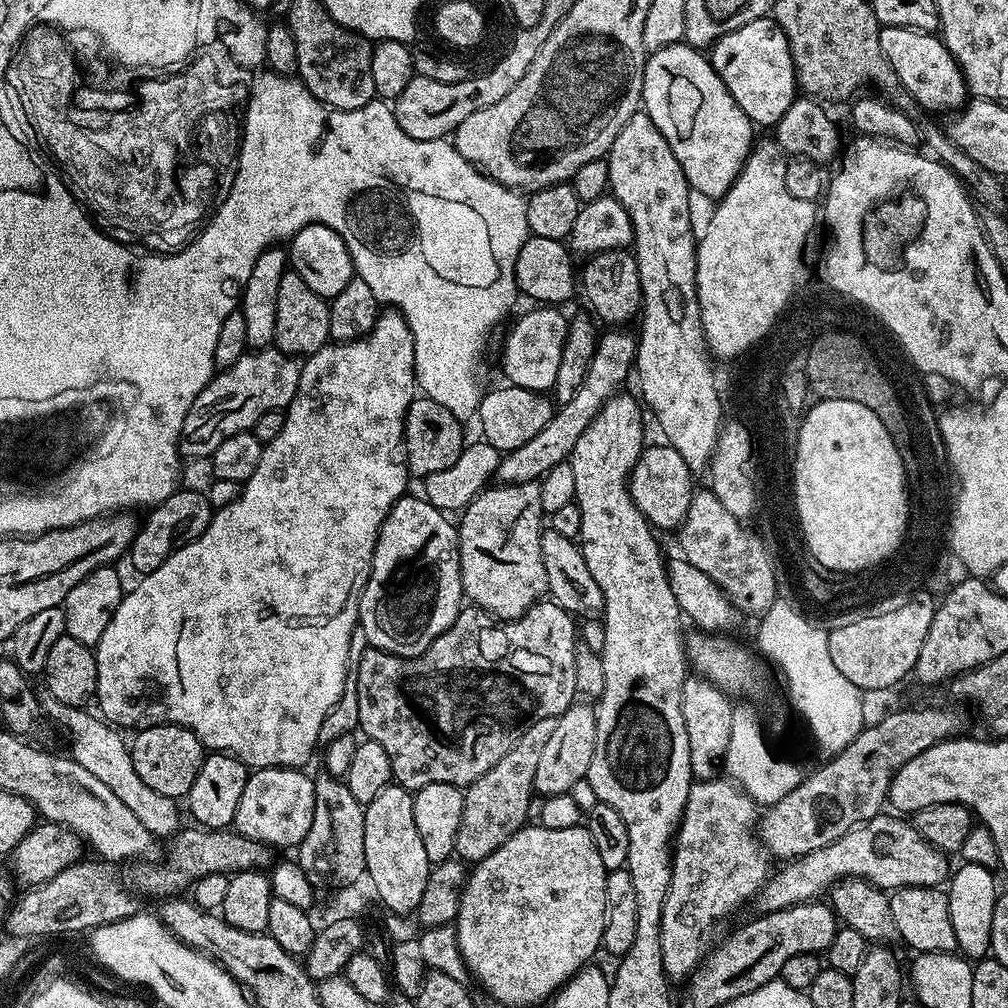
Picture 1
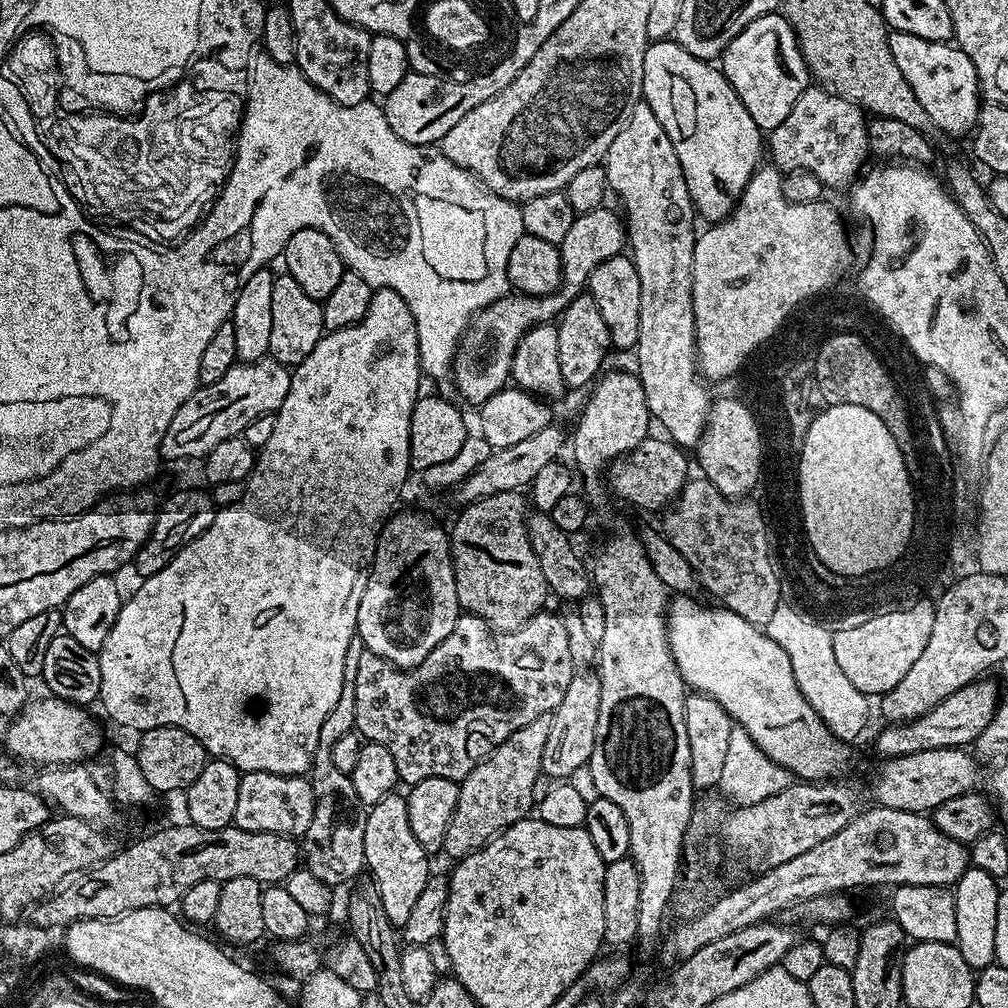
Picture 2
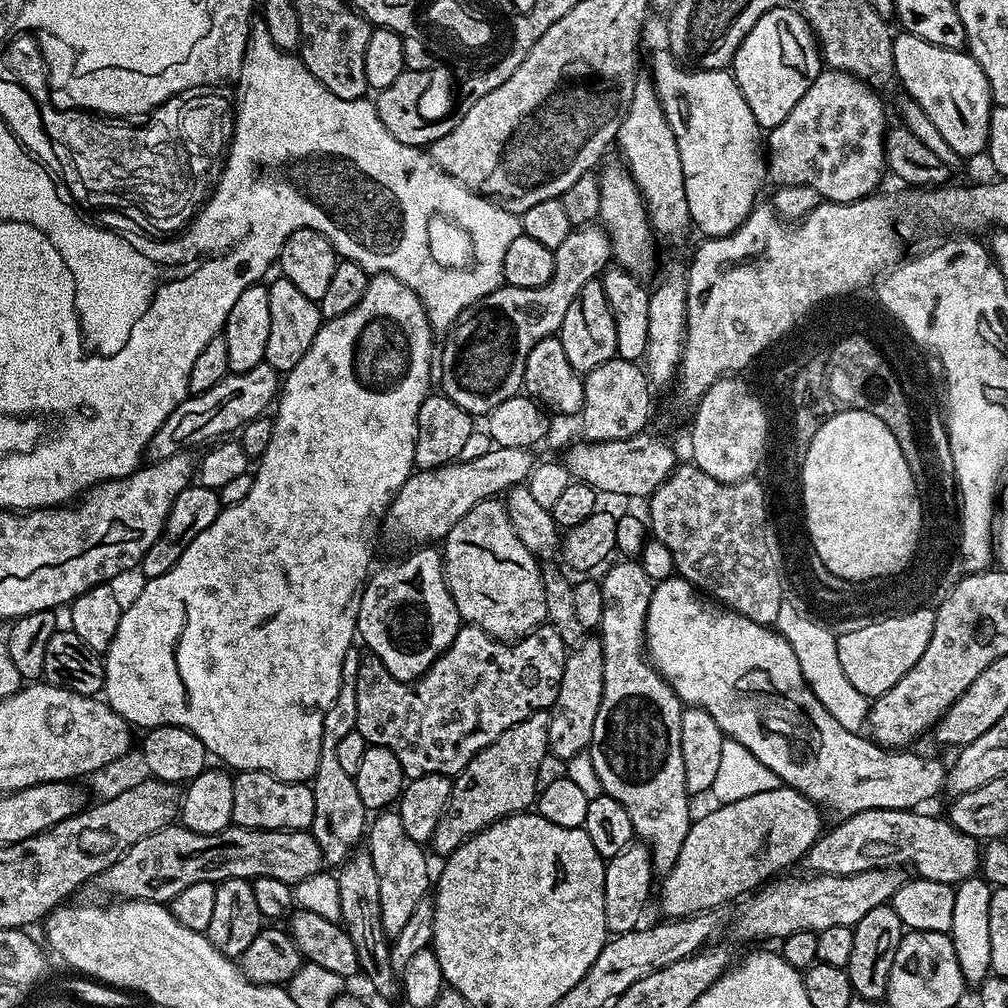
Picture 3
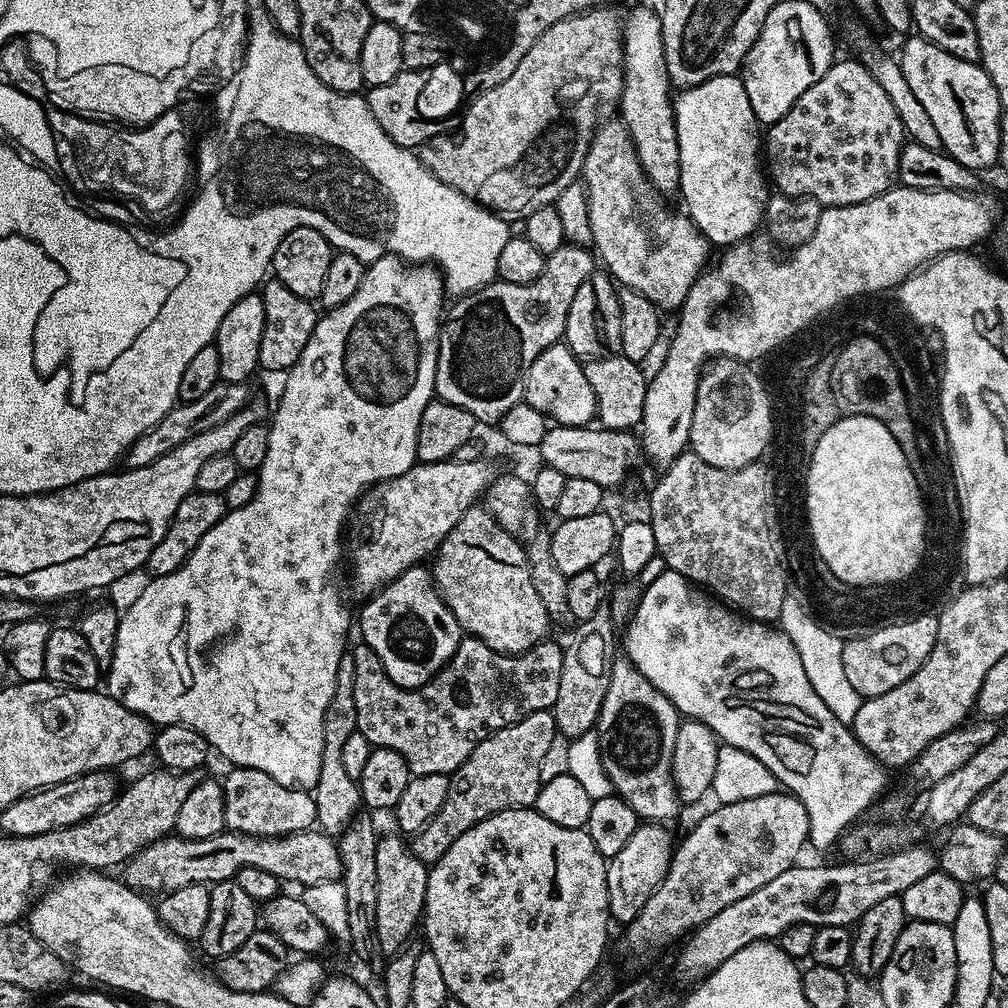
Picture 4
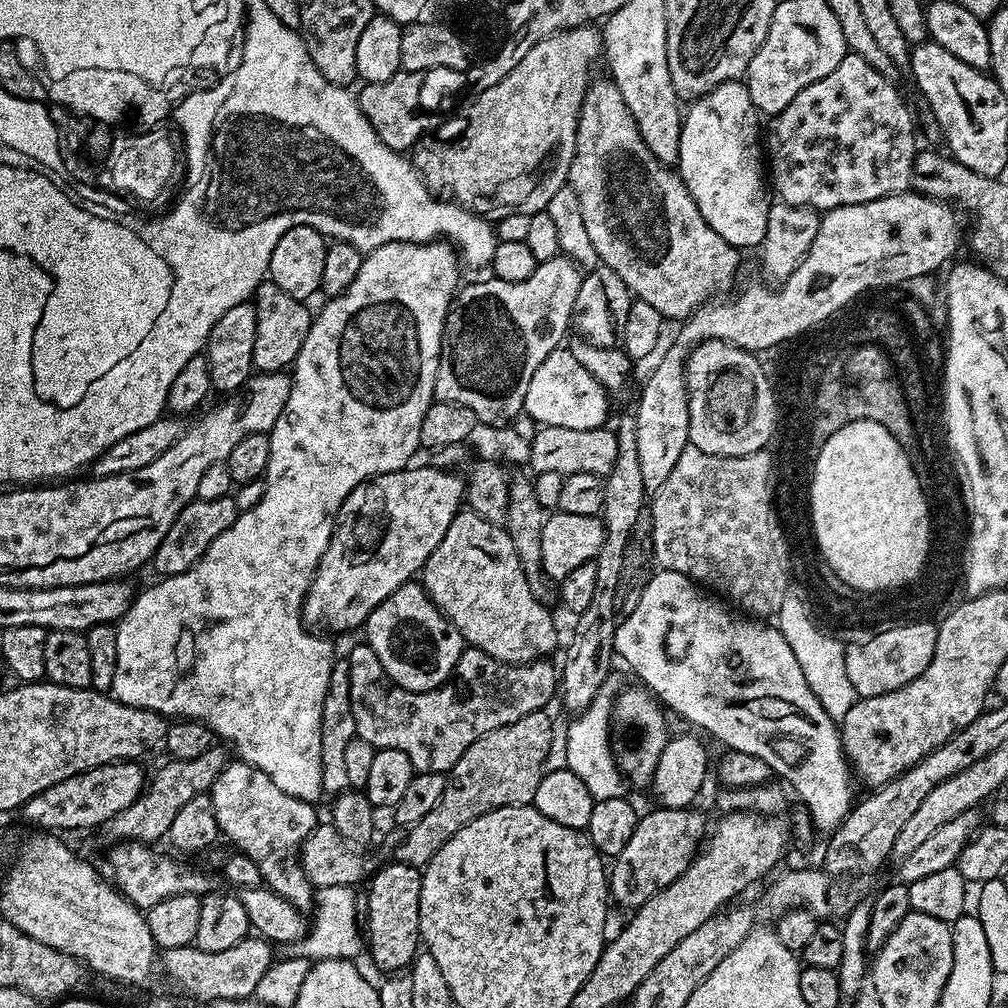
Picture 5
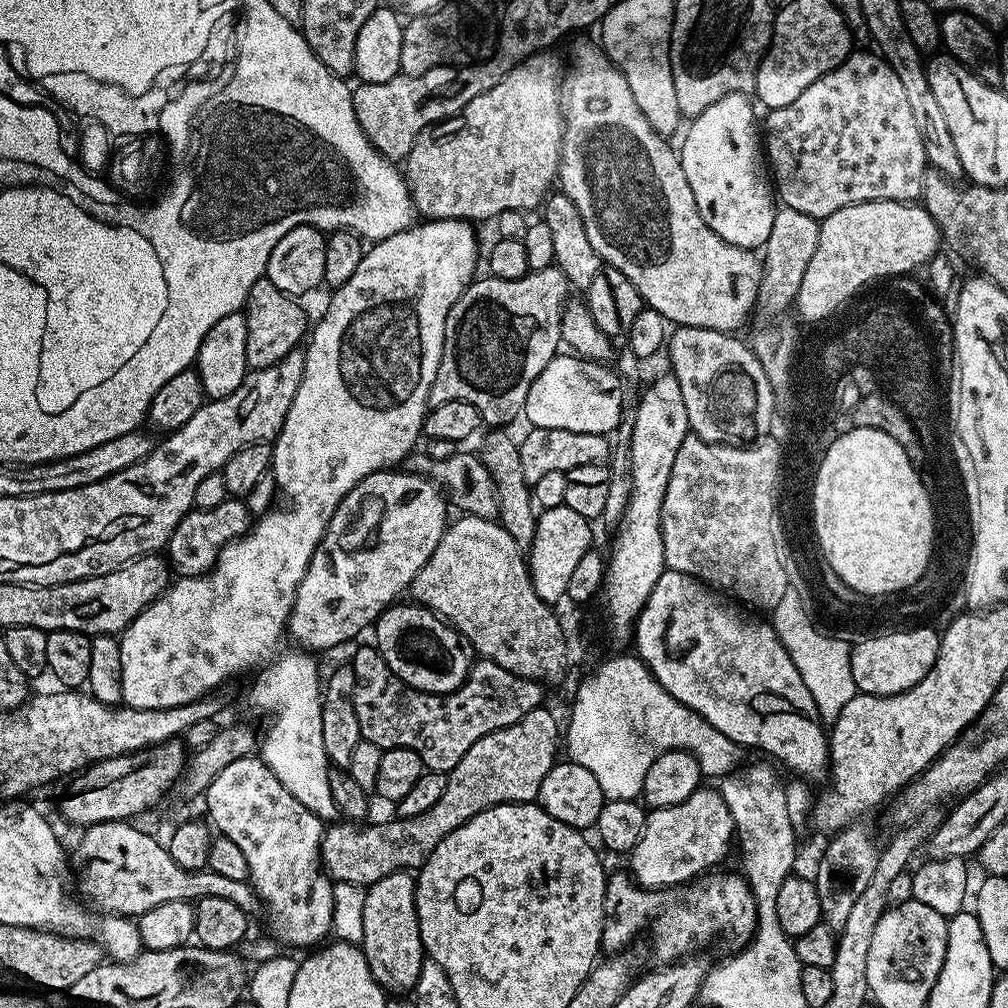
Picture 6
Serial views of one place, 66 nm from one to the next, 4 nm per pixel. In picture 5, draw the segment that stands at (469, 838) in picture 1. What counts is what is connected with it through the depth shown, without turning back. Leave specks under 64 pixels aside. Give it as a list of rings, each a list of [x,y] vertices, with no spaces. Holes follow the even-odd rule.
[[[543,710],[534,714],[526,714],[526,718],[518,718],[518,722],[498,726],[498,730],[490,730],[490,734],[478,738],[478,742],[470,745],[466,754],[462,754],[462,758],[458,758],[452,771],[447,773],[448,781],[446,790],[442,794],[442,802],[434,806],[434,810],[430,810],[426,818],[407,825],[401,831],[404,833],[401,834],[400,841],[396,844],[395,859],[412,868],[423,869],[424,865],[430,862],[430,858],[434,858],[434,854],[438,854],[438,850],[442,850],[442,846],[450,842],[450,838],[454,838],[458,830],[462,830],[462,826],[474,822],[474,818],[495,808],[518,806],[519,804],[531,805],[538,791],[539,782],[546,773],[544,763],[549,753],[550,740],[551,718]]]

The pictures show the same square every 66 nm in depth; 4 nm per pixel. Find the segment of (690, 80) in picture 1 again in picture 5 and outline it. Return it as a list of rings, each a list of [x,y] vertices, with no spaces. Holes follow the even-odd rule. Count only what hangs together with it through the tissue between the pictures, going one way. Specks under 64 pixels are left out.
[[[731,80],[719,84],[699,100],[691,101],[683,113],[680,125],[680,177],[690,190],[702,218],[706,218],[708,225],[722,234],[726,242],[741,250],[763,245],[770,207],[770,188],[766,183],[766,164],[762,159],[762,120],[760,124],[759,119],[761,117],[750,98],[747,83]]]

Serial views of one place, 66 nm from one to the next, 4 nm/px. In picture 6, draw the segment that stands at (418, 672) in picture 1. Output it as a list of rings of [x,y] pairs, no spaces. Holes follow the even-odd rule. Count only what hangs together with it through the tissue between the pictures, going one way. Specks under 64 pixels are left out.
[[[375,646],[358,649],[350,657],[350,663],[354,670],[354,714],[358,714],[361,737],[383,749],[414,750],[414,754],[422,758],[425,769],[430,772],[451,772],[454,766],[458,766],[458,762],[462,762],[462,754],[466,754],[466,750],[470,750],[478,738],[486,738],[486,734],[518,722],[530,714],[530,710],[541,707],[546,700],[543,683],[528,680],[525,676],[514,674],[494,661],[483,658],[473,663],[464,685],[452,692],[420,692],[403,684],[382,658],[380,649]]]

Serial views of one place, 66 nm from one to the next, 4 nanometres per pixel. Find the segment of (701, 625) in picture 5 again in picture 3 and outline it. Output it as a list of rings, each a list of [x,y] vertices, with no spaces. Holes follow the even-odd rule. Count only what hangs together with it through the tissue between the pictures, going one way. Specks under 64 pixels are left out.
[[[673,574],[668,580],[657,583],[653,587],[650,610],[646,614],[644,642],[649,660],[662,673],[664,680],[676,692],[680,701],[685,705],[706,710],[714,718],[714,722],[718,722],[718,726],[724,731],[725,737],[730,740],[737,740],[739,744],[746,746],[746,750],[750,750],[750,754],[754,754],[754,758],[758,758],[758,762],[762,762],[762,766],[774,770],[774,774],[780,779],[781,785],[798,790],[803,796],[810,798],[813,803],[819,805],[821,809],[827,810],[829,808],[830,811],[837,812],[837,817],[853,816],[862,810],[874,810],[875,808],[916,810],[923,805],[920,804],[923,800],[932,800],[939,792],[941,794],[945,791],[946,768],[944,764],[942,766],[936,760],[923,760],[918,753],[912,752],[916,750],[882,748],[867,735],[842,727],[834,718],[834,714],[830,714],[830,710],[826,710],[826,706],[822,706],[822,702],[818,702],[818,698],[810,690],[810,686],[802,674],[802,666],[798,666],[798,658],[794,658],[794,650],[790,646],[790,642],[786,642],[786,638],[780,635],[775,627],[759,624],[742,614],[733,612],[730,608],[725,608],[723,604],[709,598],[703,591],[698,590],[696,585],[691,584],[689,580],[684,579],[679,574]]]

